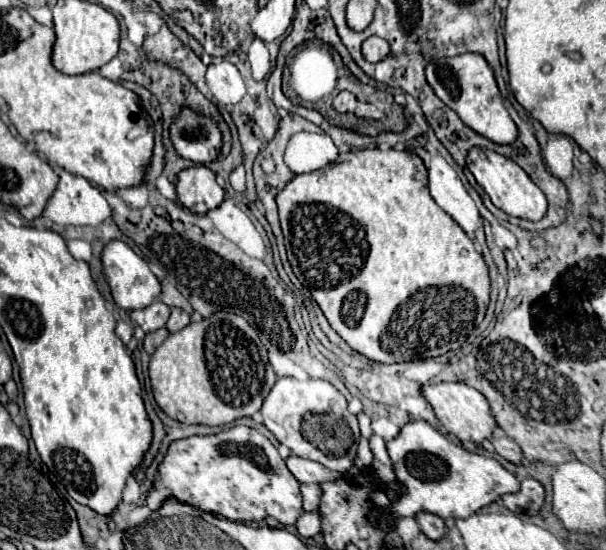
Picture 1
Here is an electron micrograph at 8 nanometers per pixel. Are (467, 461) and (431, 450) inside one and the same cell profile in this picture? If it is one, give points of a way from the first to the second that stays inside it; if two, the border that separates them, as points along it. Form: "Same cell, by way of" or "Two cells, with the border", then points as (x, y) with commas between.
Same cell, by way of (449, 453)

